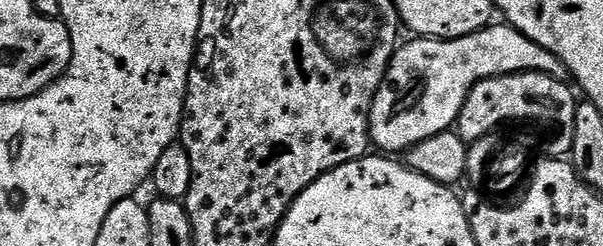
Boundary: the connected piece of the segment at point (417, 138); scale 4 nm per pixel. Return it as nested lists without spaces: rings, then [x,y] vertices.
[[[494,23],[462,37],[423,37],[409,40],[413,41],[406,45],[404,42],[393,54],[389,70],[375,95],[373,106],[369,109],[370,142],[389,155],[404,154],[412,145],[423,143],[423,139],[431,139],[431,135],[450,132],[457,124],[457,116],[461,113],[467,95],[481,81],[492,77],[506,77],[509,73],[542,73],[556,81],[570,80],[567,67],[563,67],[559,58],[551,55],[547,47],[539,47],[539,43],[527,39],[527,35],[508,23]]]

